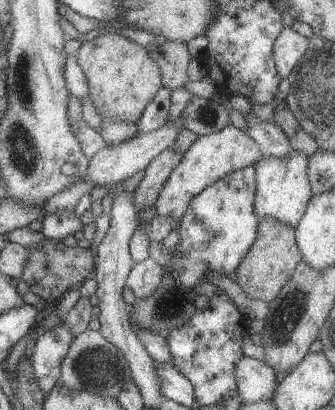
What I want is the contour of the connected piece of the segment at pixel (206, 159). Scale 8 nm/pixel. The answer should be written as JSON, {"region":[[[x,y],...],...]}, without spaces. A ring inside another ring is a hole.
{"region":[[[231,123],[220,132],[197,137],[182,154],[179,164],[173,168],[171,175],[160,189],[159,197],[154,203],[156,215],[169,216],[173,221],[180,222],[188,203],[199,192],[235,170],[254,166],[262,158],[257,144],[245,131],[235,128]]]}

